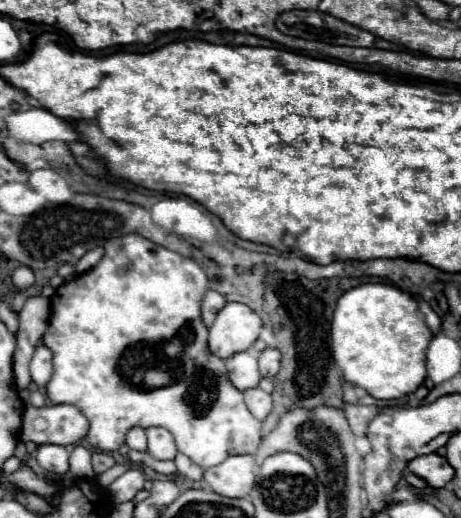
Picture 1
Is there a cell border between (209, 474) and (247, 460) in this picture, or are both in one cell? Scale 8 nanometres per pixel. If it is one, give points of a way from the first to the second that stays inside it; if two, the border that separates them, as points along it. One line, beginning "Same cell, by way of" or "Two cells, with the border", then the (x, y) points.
Same cell, by way of (215, 482)

